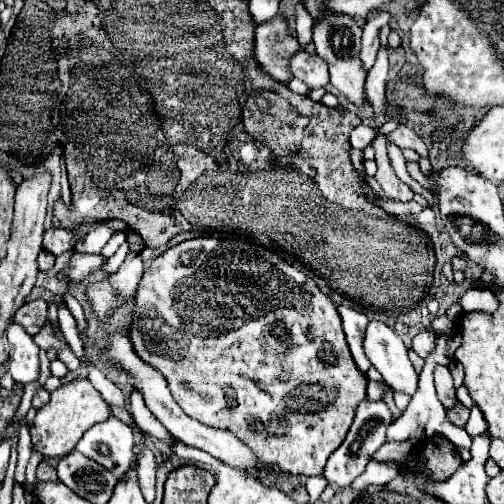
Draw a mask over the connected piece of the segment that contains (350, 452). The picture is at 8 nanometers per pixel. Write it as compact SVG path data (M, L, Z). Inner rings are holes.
M362 401L356 409L356 417L354 423L344 439L344 443L334 451L334 455L328 459L322 477L328 479L330 485L338 485L338 487L348 487L368 465L368 461L372 459L372 455L384 445L386 439L386 429L392 423L392 413L388 409L388 405L384 401Z

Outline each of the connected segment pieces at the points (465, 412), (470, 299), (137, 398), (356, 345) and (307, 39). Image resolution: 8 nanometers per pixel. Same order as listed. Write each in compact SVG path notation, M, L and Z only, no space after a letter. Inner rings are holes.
M456 399L454 407L446 409L446 417L448 417L448 421L450 421L452 425L456 425L456 427L464 427L466 421L468 421L468 417L470 417L470 409L466 409L466 407Z
M470 289L460 297L464 311L496 311L498 297L490 289Z
M132 391L132 395L130 395L130 411L132 411L132 417L134 417L136 425L144 433L148 433L154 439L166 443L168 447L174 447L176 445L176 439L170 435L170 431L166 431L166 427L162 427L162 423L154 421L154 415L146 409L146 405L142 401L142 395L136 393L136 391Z
M344 305L338 307L338 313L342 317L342 325L344 325L346 341L352 351L352 359L356 361L358 369L362 369L366 373L370 369L370 361L366 359L366 355L362 351L362 339L364 339L364 331L368 325L368 317L362 311L356 311L356 309L350 309Z
M300 3L296 5L296 39L300 43L300 49L306 49L308 43L312 43L312 27L314 21L310 17L310 13L306 9L300 7Z

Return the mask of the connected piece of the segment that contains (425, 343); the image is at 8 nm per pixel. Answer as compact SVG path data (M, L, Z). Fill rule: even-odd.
M425 329L413 338L411 348L425 360L428 353L434 349L436 341L437 337Z

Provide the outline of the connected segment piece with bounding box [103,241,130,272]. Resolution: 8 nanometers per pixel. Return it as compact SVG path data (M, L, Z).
M124 242L116 253L107 259L106 265L103 267L107 272L115 272L119 266L123 263L127 254L129 253L129 245L128 242Z

